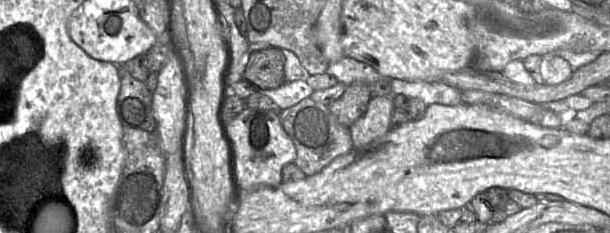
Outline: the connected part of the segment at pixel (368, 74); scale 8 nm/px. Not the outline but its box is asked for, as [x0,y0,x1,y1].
[326,57,383,86]

